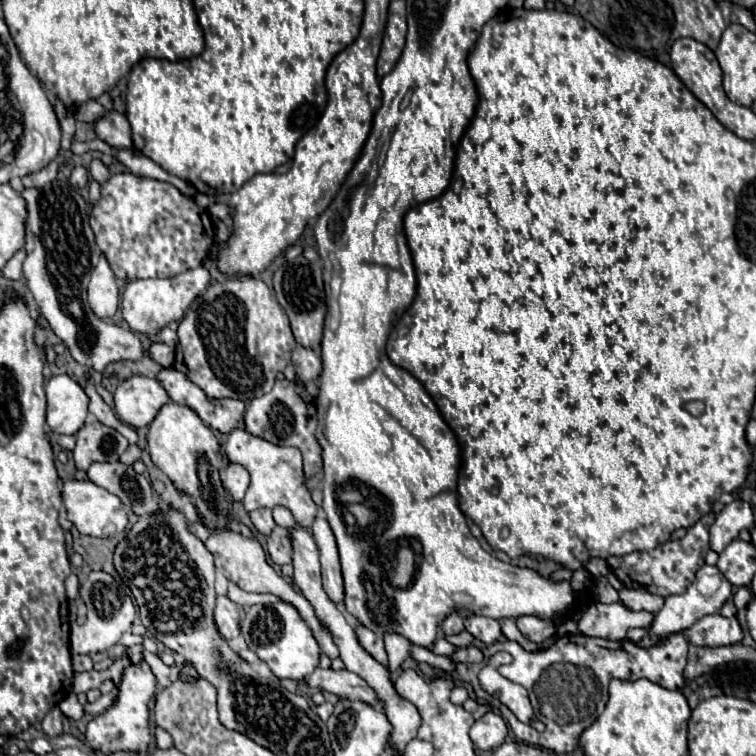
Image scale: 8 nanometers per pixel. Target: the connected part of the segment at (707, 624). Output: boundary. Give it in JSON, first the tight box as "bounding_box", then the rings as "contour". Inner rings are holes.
{"bounding_box":[683,614,743,646],"contour":[[[721,614],[705,616],[683,634],[695,646],[727,646],[727,644],[737,644],[743,638],[739,620],[725,618]]]}

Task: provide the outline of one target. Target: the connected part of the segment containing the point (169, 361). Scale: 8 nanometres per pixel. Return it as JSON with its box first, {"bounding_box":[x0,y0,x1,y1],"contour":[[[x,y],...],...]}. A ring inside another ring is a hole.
{"bounding_box":[149,342,175,368],"contour":[[[153,342],[149,346],[149,356],[161,364],[163,368],[171,368],[173,366],[173,356],[175,356],[175,350],[163,342]]]}

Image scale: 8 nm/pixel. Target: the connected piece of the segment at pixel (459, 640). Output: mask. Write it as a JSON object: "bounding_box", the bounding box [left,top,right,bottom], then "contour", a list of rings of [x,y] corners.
{"bounding_box":[445,632,475,648],"contour":[[[461,632],[461,634],[457,635],[445,636],[445,639],[457,647],[463,648],[469,646],[469,644],[473,644],[473,640],[475,640],[469,632]]]}

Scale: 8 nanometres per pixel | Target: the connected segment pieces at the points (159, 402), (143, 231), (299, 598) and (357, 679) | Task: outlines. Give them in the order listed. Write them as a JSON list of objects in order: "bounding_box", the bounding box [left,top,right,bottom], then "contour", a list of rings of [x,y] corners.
[{"bounding_box":[115,376,171,428],"contour":[[[147,376],[125,378],[115,390],[117,418],[133,428],[149,426],[167,402],[171,398],[165,388]]]},{"bounding_box":[89,172,209,282],"contour":[[[121,172],[111,176],[101,186],[101,200],[93,206],[89,220],[97,246],[107,256],[109,266],[121,282],[137,280],[137,278],[171,278],[185,270],[201,266],[203,258],[209,254],[209,240],[205,236],[199,206],[183,196],[175,186],[151,178],[139,178],[131,172]]]},{"bounding_box":[205,528,321,630],"contour":[[[227,528],[227,530],[217,530],[215,534],[211,534],[209,540],[205,542],[205,546],[207,546],[207,550],[213,554],[213,558],[215,558],[215,568],[217,568],[217,572],[221,572],[229,582],[235,582],[235,584],[237,584],[239,588],[243,588],[245,592],[271,592],[271,594],[279,596],[281,600],[293,604],[293,606],[301,612],[303,620],[305,620],[313,630],[321,630],[319,620],[317,620],[317,616],[315,616],[315,612],[313,612],[313,606],[305,600],[303,594],[295,592],[293,586],[291,586],[285,578],[281,578],[279,574],[275,574],[275,570],[267,564],[265,552],[263,552],[263,548],[259,546],[257,540],[253,540],[253,538],[243,538],[241,534],[237,534],[237,532],[233,532],[233,530]]]},{"bounding_box":[307,668,379,706],"contour":[[[315,668],[313,674],[307,678],[307,684],[309,684],[309,688],[321,688],[339,698],[361,700],[361,702],[367,702],[373,706],[379,704],[375,692],[365,684],[365,680],[361,680],[361,676],[357,676],[349,670]]]}]

